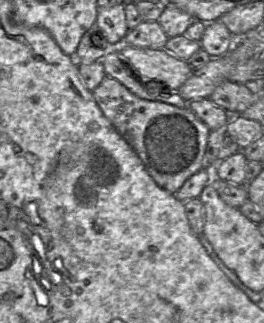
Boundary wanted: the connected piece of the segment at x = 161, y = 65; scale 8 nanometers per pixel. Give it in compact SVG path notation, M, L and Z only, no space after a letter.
M126 43L116 48L130 67L133 77L151 81L151 85L155 86L153 89L162 85L167 90L177 92L193 72L187 61L165 49L139 48Z

